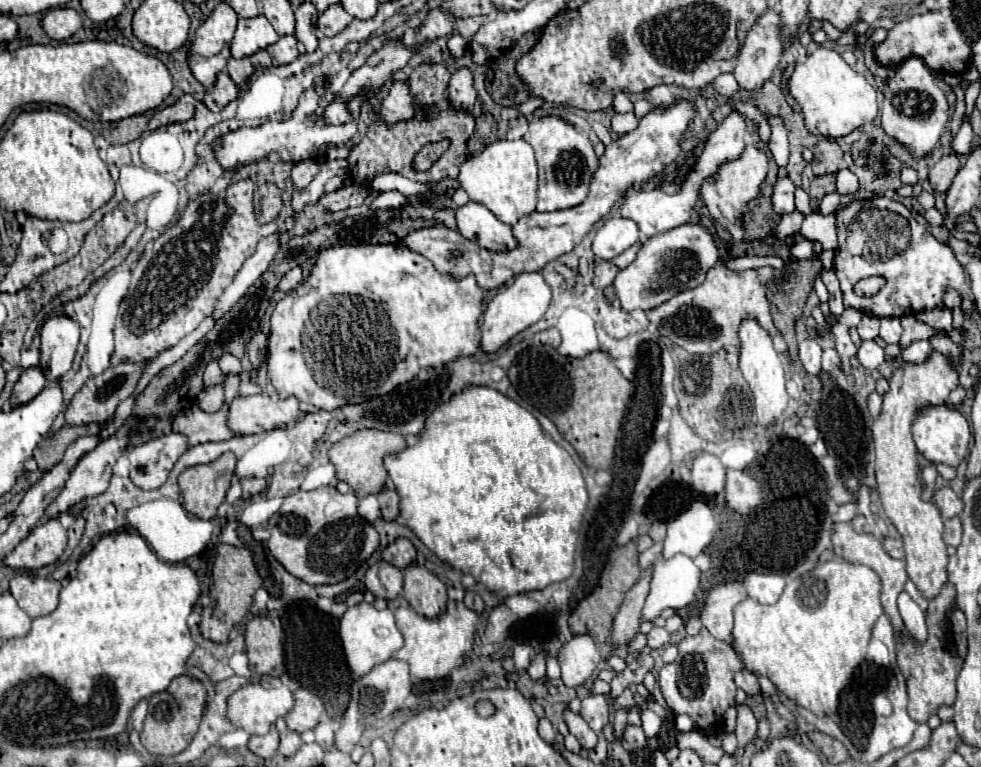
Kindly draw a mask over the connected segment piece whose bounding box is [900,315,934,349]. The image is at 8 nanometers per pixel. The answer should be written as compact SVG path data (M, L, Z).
M904 315L900 319L900 323L902 323L902 337L900 337L900 347L902 349L908 347L916 339L930 339L932 333L934 333L932 327L924 325L924 323L918 323L912 315Z

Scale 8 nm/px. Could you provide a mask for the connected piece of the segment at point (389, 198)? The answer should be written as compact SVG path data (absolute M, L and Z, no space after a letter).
M398 191L382 192L372 203L372 209L388 209L390 207L400 207L405 202L406 197Z

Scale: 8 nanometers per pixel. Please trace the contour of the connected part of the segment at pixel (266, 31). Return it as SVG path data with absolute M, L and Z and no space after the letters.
M264 15L250 17L250 19L240 17L230 51L232 51L234 59L240 59L240 57L252 55L254 51L264 49L276 41L278 41L278 35Z

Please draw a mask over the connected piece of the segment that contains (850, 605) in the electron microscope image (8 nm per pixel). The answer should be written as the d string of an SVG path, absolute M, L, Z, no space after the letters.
M842 559L818 563L810 571L810 577L804 575L802 579L804 581L798 593L792 593L792 589L786 587L786 591L774 605L762 605L752 597L742 599L734 607L732 647L742 657L748 671L768 677L780 693L794 699L800 707L810 709L816 715L836 713L838 695L850 683L852 671L864 661L872 627L884 613L884 607L880 603L882 581L872 569L864 565L852 565Z

